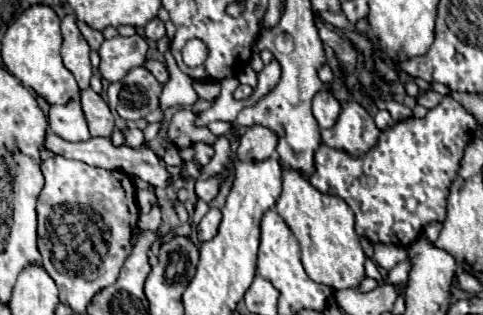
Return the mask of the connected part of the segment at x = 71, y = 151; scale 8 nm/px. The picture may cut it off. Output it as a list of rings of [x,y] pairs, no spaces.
[[[46,132],[46,140],[44,140],[44,148],[58,154],[58,156],[64,156],[64,158],[74,158],[74,160],[80,160],[80,162],[86,162],[90,166],[100,166],[100,168],[106,168],[106,170],[124,170],[128,176],[138,176],[140,180],[156,186],[156,188],[166,188],[168,182],[170,182],[170,174],[168,170],[162,166],[160,158],[148,148],[148,146],[142,146],[140,150],[134,150],[134,148],[128,148],[128,146],[114,146],[110,142],[110,138],[90,138],[88,142],[66,142],[62,140],[60,136],[56,136],[54,132]]]

